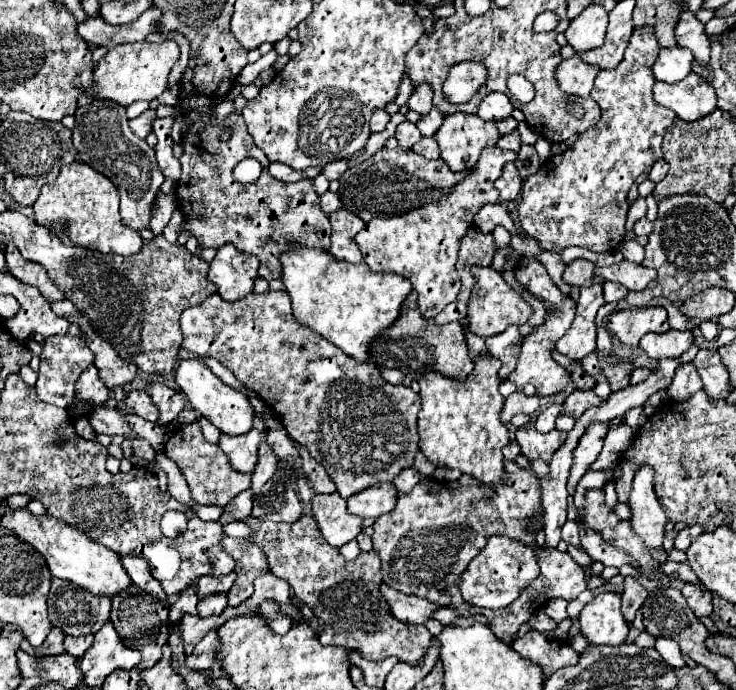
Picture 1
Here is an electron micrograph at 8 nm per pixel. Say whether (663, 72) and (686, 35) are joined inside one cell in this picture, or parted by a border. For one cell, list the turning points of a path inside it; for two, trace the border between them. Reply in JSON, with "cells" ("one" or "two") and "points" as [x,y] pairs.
{"cells":"two","points":[[677,45],[681,46],[682,48],[688,49],[689,51],[692,51],[695,61]]}

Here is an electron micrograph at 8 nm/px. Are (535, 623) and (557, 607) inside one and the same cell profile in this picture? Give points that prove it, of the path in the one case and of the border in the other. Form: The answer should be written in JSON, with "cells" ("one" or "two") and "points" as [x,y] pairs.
{"cells":"two","points":[[543,609],[543,611],[550,618],[552,618],[552,620],[555,620],[557,624]]}

